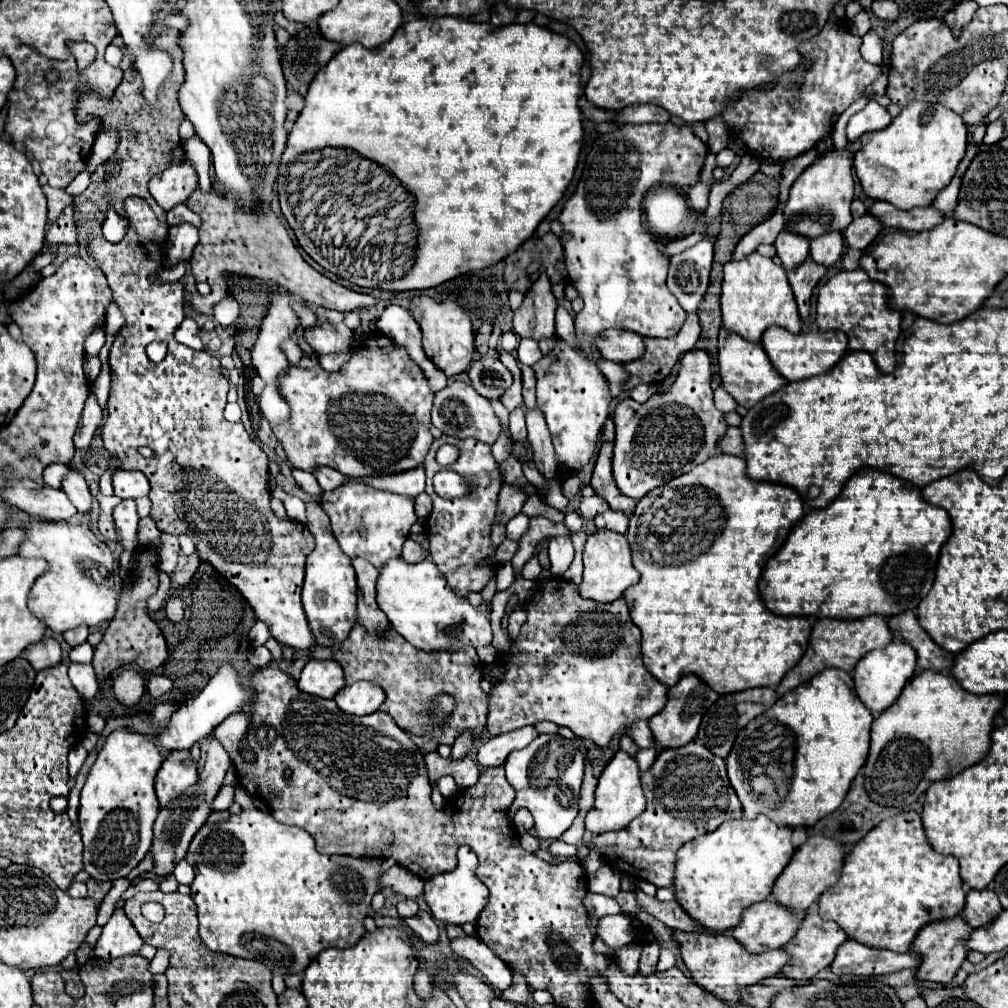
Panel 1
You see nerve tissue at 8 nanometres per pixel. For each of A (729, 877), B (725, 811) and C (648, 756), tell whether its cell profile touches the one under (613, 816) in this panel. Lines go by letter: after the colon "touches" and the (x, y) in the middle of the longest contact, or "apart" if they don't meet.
A: apart
B: touches (634, 817)
C: touches (637, 763)

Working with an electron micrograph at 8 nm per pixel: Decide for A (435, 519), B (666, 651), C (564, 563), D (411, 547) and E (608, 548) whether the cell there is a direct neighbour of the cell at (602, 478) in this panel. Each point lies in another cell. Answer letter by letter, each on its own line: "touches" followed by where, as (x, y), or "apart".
A: apart
B: touches (633, 508)
C: apart
D: apart
E: apart

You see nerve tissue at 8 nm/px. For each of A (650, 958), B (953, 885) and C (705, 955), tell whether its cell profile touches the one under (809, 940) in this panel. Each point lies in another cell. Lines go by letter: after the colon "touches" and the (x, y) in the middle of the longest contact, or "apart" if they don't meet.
A: apart
B: touches (831, 921)
C: touches (788, 959)

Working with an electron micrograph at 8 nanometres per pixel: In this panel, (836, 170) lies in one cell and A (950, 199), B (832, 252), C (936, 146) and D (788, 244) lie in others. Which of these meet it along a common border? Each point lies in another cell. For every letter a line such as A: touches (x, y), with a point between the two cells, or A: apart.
A: apart
B: touches (825, 233)
C: touches (854, 153)
D: touches (798, 233)

